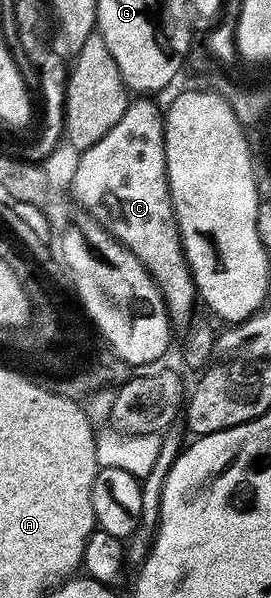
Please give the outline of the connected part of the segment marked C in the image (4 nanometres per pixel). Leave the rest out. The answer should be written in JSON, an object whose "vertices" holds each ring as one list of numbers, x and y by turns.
{"vertices":[[147,95,140,96,138,99,131,99,127,102,127,109,124,114,121,115,121,119,117,123,113,124,113,127,109,128,109,131,102,135,101,139,97,140,97,143,93,143,91,147,80,152,78,154,79,162,75,165,75,170,71,173,71,193,75,196,75,205,78,208,84,209,87,213,91,213,93,219,98,221,104,230,112,238,118,240,124,247,128,248,145,266,148,273,151,274,151,278,155,280,156,285,159,286,160,293,163,294,163,301,167,305,168,314,176,326,192,324,191,312,195,309,195,303,197,305,197,294,195,290,194,279,191,275,191,269,187,265,186,255,183,250,183,242,180,240,178,219,175,217,174,204,171,201,170,183,167,178,167,148,165,147,165,135,163,134,163,127,165,124,165,113,162,108,158,109,154,105,152,98]]}

